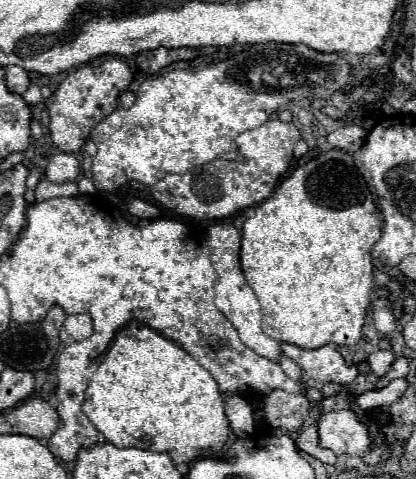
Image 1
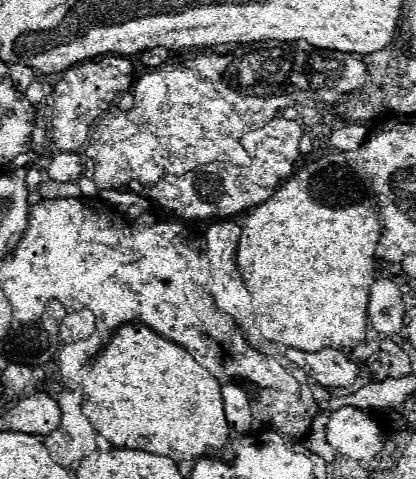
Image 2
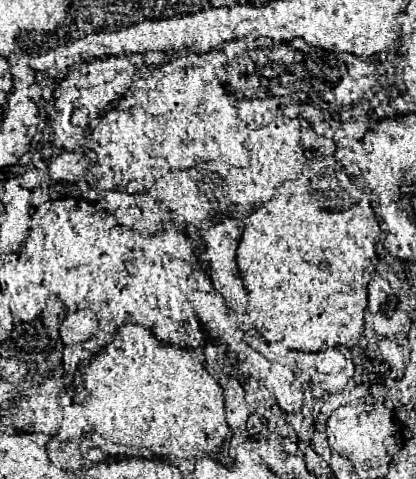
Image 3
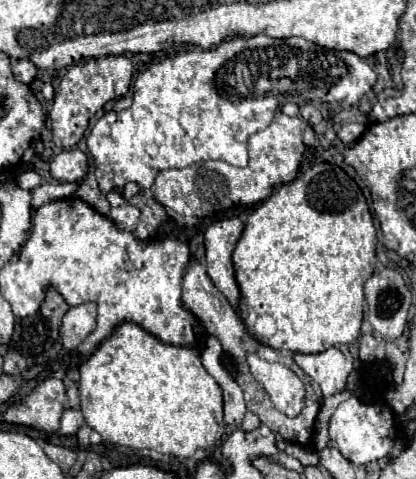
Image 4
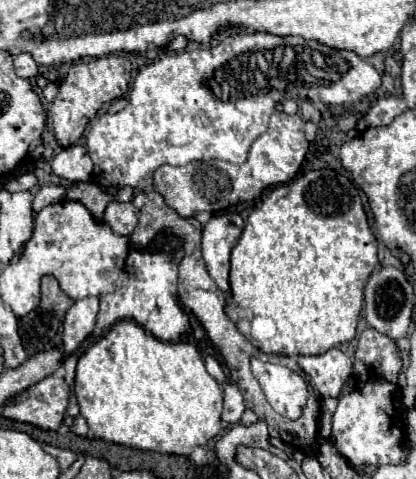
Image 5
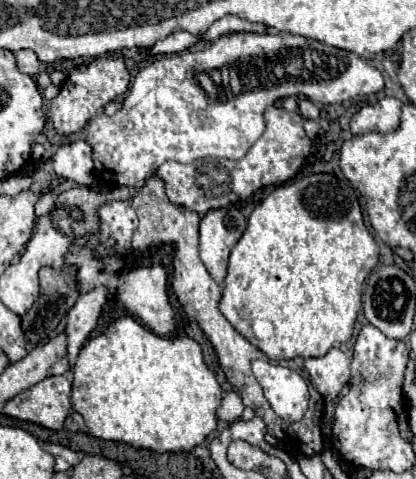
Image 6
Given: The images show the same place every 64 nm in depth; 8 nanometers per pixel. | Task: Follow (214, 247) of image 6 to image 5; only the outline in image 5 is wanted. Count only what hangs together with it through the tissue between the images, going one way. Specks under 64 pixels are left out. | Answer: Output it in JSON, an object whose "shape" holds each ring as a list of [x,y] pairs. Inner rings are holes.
{"shape":[[[236,212],[212,216],[202,228],[202,256],[208,274],[226,294],[230,294],[230,284],[228,284],[230,252],[243,230],[244,220]]]}

